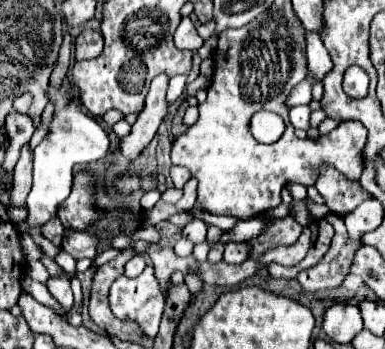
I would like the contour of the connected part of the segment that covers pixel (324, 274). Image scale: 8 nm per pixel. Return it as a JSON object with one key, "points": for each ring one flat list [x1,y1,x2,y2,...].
{"points":[[327,216,327,220,335,228,335,238,329,252,319,260,319,264,315,264,309,270,303,270,297,278,299,284,309,292,341,286,341,282,349,274,349,266,353,262,355,252,361,246,361,242,353,242,349,238,345,224,339,216]]}

